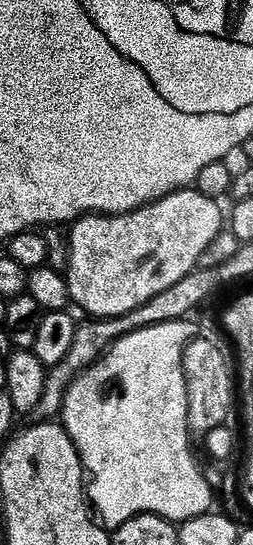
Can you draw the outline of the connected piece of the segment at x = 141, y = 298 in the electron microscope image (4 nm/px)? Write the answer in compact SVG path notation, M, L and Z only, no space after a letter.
M183 189L128 215L88 215L77 220L69 228L70 264L64 274L73 306L87 311L87 316L111 319L132 313L132 309L140 309L152 297L160 297L164 289L172 289L176 281L196 270L204 257L204 249L224 229L224 211L222 215L218 206L219 200L201 195L197 189Z

